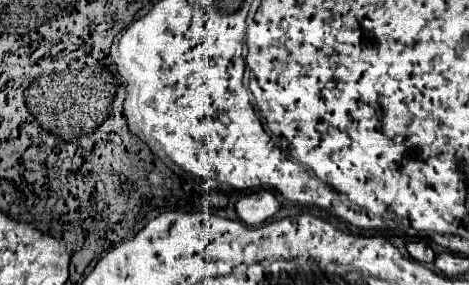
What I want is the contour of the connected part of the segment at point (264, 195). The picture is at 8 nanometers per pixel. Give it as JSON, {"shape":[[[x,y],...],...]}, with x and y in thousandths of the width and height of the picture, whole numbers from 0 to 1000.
{"shape":[[[563,660],[537,667],[529,688],[516,688],[503,709],[503,751],[529,793],[554,793],[576,758],[584,758],[593,730],[597,730],[597,709],[588,702],[588,688]]]}

